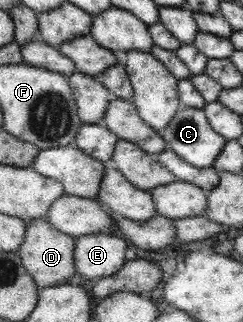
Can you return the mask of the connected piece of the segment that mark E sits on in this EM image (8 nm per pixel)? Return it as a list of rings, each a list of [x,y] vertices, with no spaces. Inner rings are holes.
[[[109,232],[83,234],[76,238],[73,263],[77,275],[87,282],[117,273],[127,259],[127,243],[127,239]]]

